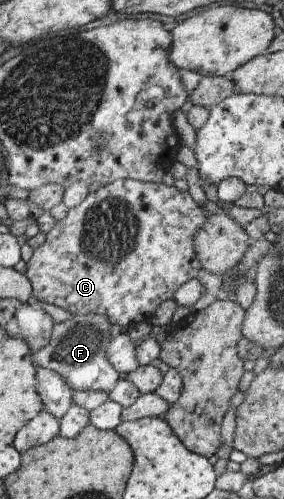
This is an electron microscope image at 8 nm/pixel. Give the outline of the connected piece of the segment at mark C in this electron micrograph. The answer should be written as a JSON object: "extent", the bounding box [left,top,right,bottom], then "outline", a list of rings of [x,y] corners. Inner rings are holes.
{"extent":[24,178,206,327],"outline":[[[131,178],[113,180],[111,183],[99,186],[93,193],[88,193],[87,197],[75,207],[68,208],[65,217],[57,220],[53,228],[45,234],[45,240],[37,248],[32,249],[31,257],[26,262],[24,269],[25,277],[30,281],[32,295],[37,301],[51,303],[61,307],[72,314],[99,314],[113,325],[125,327],[130,324],[147,321],[151,317],[154,309],[166,299],[173,299],[173,292],[189,279],[195,278],[199,271],[200,263],[194,254],[192,237],[195,230],[201,227],[206,220],[205,210],[199,207],[192,195],[187,192],[180,192],[173,186],[167,186],[161,182],[140,182]]]}

